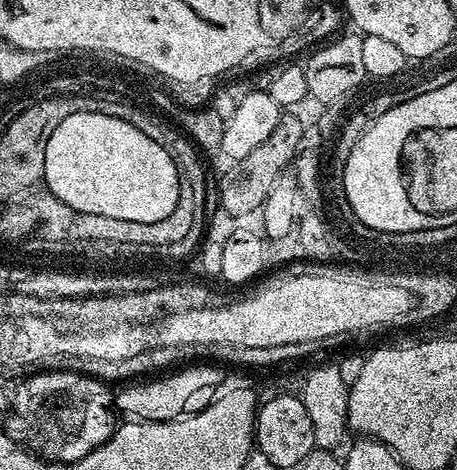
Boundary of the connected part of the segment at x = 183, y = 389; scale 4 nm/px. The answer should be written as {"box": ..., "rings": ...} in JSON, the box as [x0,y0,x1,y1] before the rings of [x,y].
{"box":[114,362,226,423],"rings":[[[193,362],[175,371],[154,377],[157,378],[155,380],[139,380],[120,387],[123,389],[116,391],[114,405],[119,412],[121,410],[129,415],[126,417],[142,423],[176,420],[187,410],[185,408],[199,392],[215,386],[219,388],[226,383],[225,370],[224,365],[213,362]]]}

